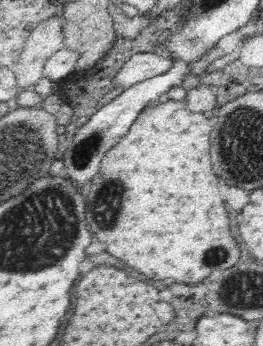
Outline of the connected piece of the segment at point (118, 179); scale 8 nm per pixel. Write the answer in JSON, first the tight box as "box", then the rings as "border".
{"box":[86,98,240,283],"border":[[[163,98],[156,107],[150,105],[140,113],[128,135],[104,155],[98,175],[92,179],[86,199],[90,231],[106,243],[110,255],[154,281],[176,279],[184,283],[198,283],[212,271],[228,269],[240,259],[240,249],[230,233],[228,213],[218,193],[220,179],[212,169],[210,131],[212,125],[208,117],[188,111],[186,100]]]}

